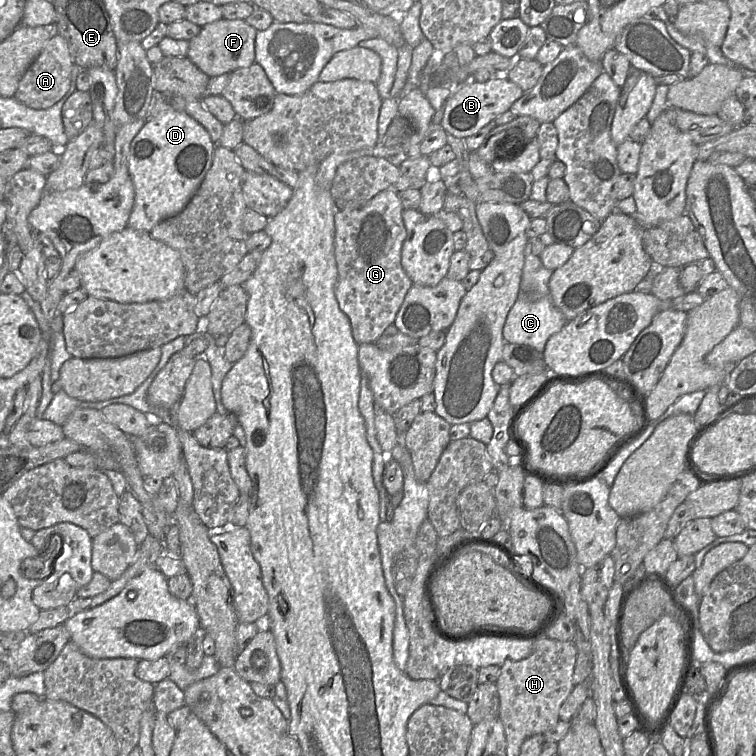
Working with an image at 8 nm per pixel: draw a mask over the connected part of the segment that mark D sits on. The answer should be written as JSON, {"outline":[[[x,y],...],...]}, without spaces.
{"outline":[[[169,111],[147,119],[129,148],[134,205],[128,227],[150,232],[159,222],[179,214],[209,170],[215,146],[206,129],[184,112]]]}

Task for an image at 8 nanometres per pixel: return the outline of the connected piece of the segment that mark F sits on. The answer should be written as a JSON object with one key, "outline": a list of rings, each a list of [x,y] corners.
{"outline":[[[222,18],[204,25],[200,32],[188,41],[187,57],[209,78],[231,73],[255,62],[256,33],[257,30],[245,20]]]}

